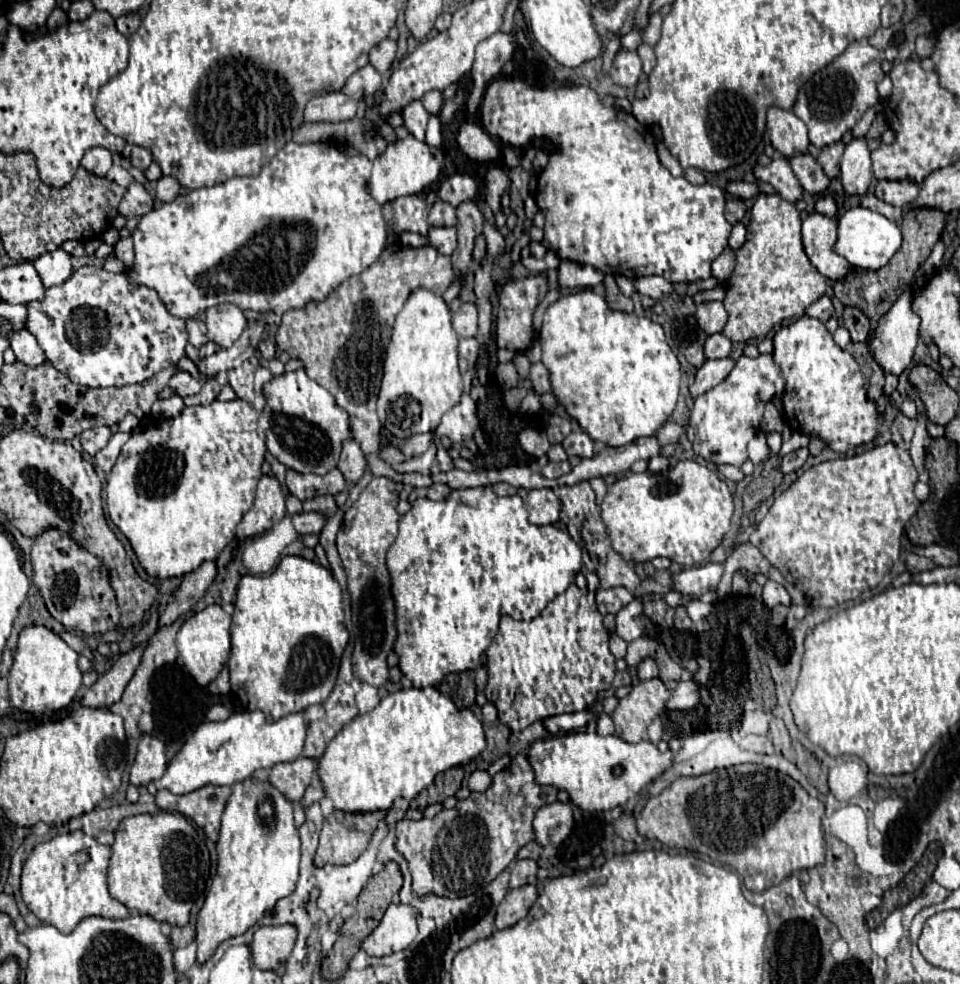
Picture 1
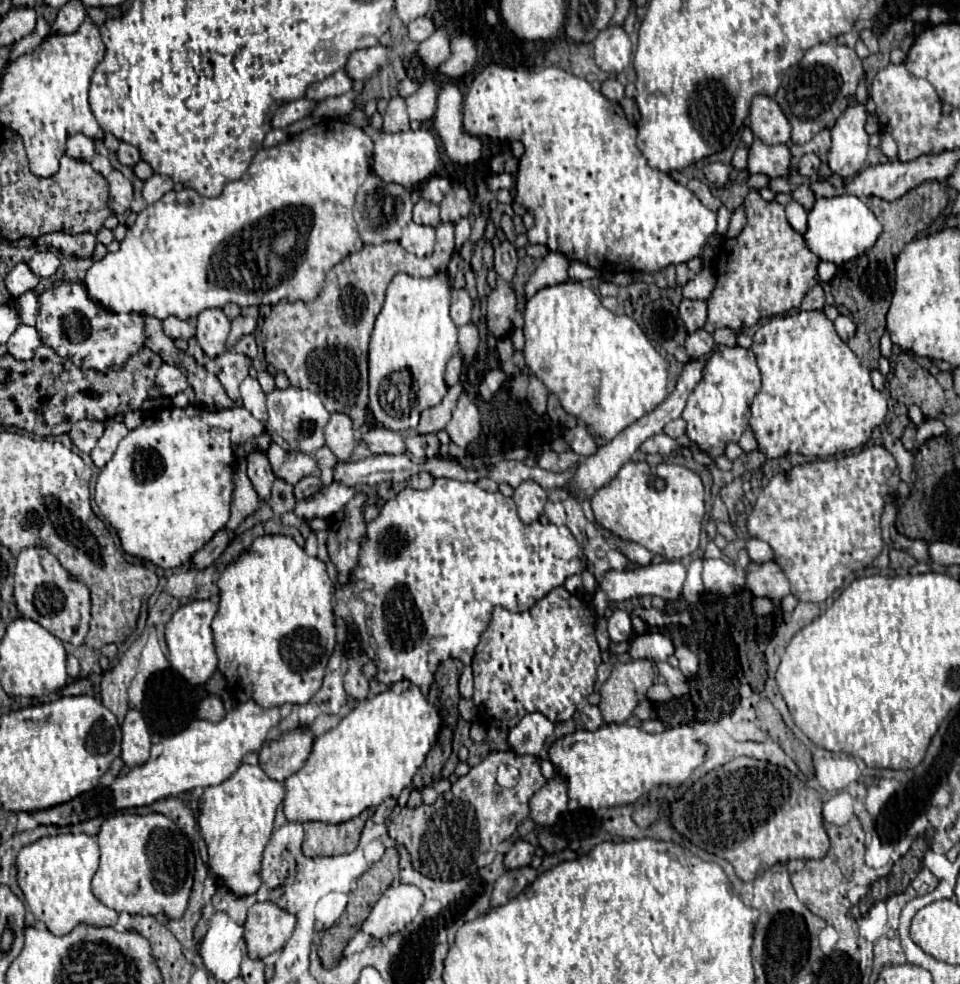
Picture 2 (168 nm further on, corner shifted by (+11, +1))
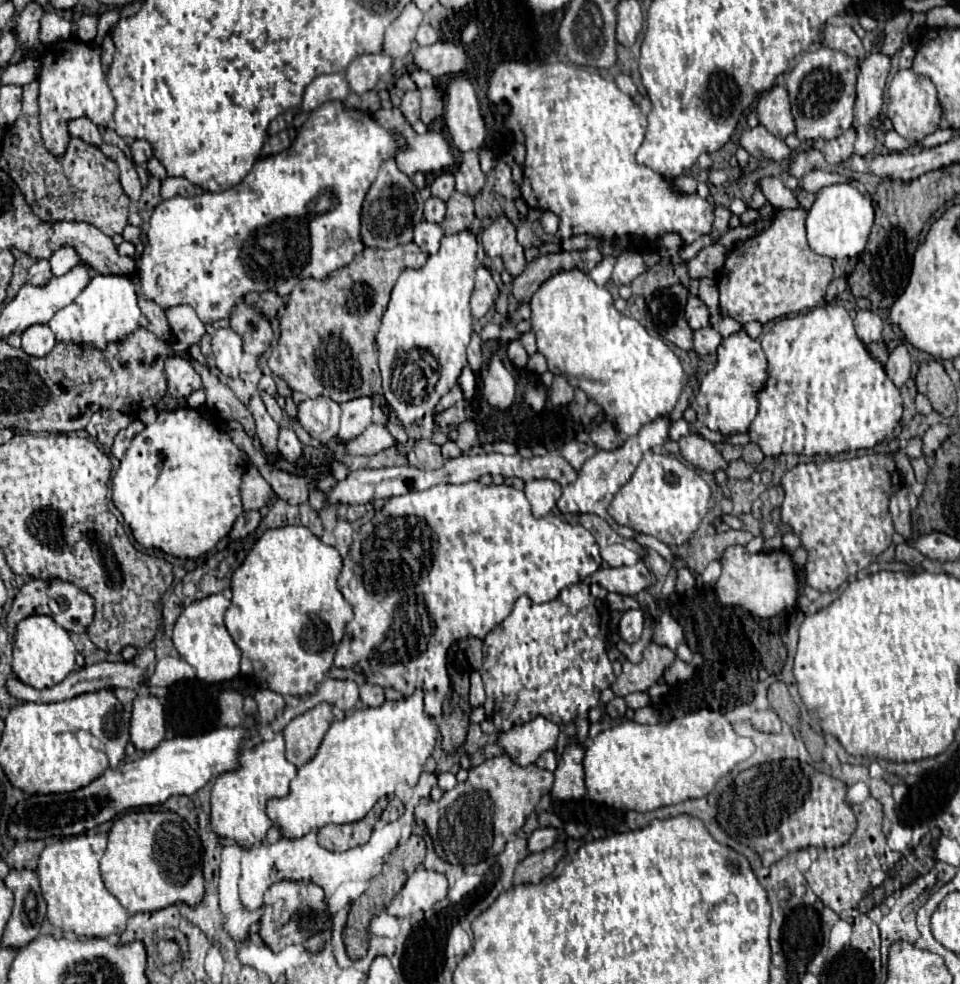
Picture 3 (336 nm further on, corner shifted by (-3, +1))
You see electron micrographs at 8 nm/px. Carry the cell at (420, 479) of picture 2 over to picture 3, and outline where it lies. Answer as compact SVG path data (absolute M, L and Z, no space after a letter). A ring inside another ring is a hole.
M420 440L414 444L412 448L414 456L410 456L410 462L416 466L416 468L422 468L422 470L436 470L444 464L444 458L440 454L440 446L434 446L434 444L428 444L428 440Z

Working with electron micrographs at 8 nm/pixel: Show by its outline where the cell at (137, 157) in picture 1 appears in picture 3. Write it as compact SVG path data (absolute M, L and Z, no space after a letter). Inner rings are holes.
M134 140L130 150L132 150L132 160L136 164L146 164L152 158L152 146L146 140Z

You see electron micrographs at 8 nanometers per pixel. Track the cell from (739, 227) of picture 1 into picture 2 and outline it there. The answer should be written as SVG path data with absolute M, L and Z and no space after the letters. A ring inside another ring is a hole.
M720 206L720 210L716 212L716 216L718 216L718 234L724 236L728 224L730 224L730 216L732 216L732 212L730 212L726 206Z

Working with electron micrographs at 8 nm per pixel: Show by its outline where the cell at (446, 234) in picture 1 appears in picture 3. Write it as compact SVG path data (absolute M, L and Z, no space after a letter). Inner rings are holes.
M422 220L414 228L414 242L426 254L436 254L438 252L438 246L440 246L442 236L444 236L442 228L438 224L432 224L432 222L426 222L426 220Z

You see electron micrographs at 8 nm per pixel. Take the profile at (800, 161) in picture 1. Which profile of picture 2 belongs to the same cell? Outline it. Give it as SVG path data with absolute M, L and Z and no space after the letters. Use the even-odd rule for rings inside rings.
M754 138L748 146L748 172L766 174L770 178L786 176L790 164L790 150L786 144L768 146L762 140Z

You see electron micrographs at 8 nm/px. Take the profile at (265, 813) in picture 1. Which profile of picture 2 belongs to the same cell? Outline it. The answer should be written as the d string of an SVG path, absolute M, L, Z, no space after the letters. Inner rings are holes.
M240 764L238 770L218 786L204 788L200 796L198 826L208 846L210 870L220 874L220 882L234 894L254 894L260 888L260 858L274 830L276 808L284 800L284 784L266 776L260 766Z

